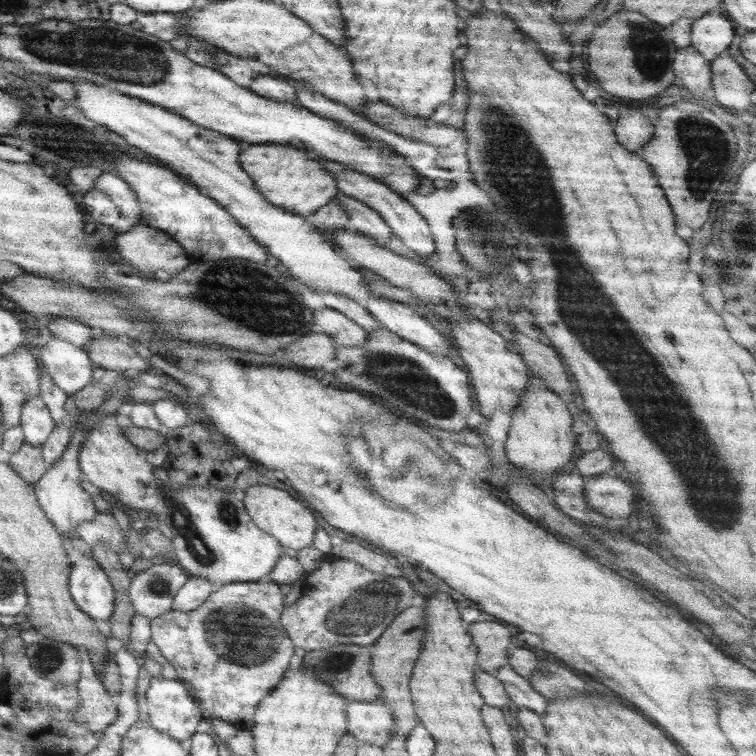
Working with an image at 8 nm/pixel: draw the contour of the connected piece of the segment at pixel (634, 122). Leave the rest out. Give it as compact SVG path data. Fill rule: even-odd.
M628 109L619 112L619 117L615 122L615 135L618 144L634 152L641 149L654 134L655 126L643 113L643 110Z

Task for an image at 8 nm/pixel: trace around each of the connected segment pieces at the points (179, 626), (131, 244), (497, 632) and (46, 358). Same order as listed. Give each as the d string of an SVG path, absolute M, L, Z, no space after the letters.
M268 579L225 584L190 612L172 609L150 619L151 641L156 644L163 658L174 666L178 680L187 686L192 696L196 696L206 719L216 717L231 722L237 729L250 731L253 727L252 720L258 702L282 680L290 664L290 658L294 656L294 643L287 638L279 621L281 612L285 609L284 599L285 595L282 594L280 585Z
M143 223L135 224L127 231L119 230L114 236L114 248L128 266L142 270L142 273L147 276L152 276L155 270L165 270L168 274L173 275L183 271L192 263L186 251L169 234L150 228Z
M497 620L470 623L468 630L477 646L477 669L495 675L515 647L510 630Z
M29 337L26 346L36 348L32 352L40 365L47 368L53 384L71 396L88 386L93 378L92 364L86 350L55 337L46 342L41 337Z

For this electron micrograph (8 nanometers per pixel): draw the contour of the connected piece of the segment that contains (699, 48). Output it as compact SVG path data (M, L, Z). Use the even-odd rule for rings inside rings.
M706 14L691 24L691 48L709 62L726 55L734 38L735 27L722 14Z

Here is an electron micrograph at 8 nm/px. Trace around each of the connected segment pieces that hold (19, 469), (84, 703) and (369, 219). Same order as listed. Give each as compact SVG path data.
M24 443L7 460L7 464L30 484L40 480L47 468L42 458L42 450L39 446Z
M95 676L76 682L81 704L75 712L75 721L92 732L103 731L118 718L117 704L112 701L102 681Z
M339 193L334 199L346 211L349 227L361 235L370 237L378 246L386 247L386 244L389 244L393 232L378 212L348 195Z

